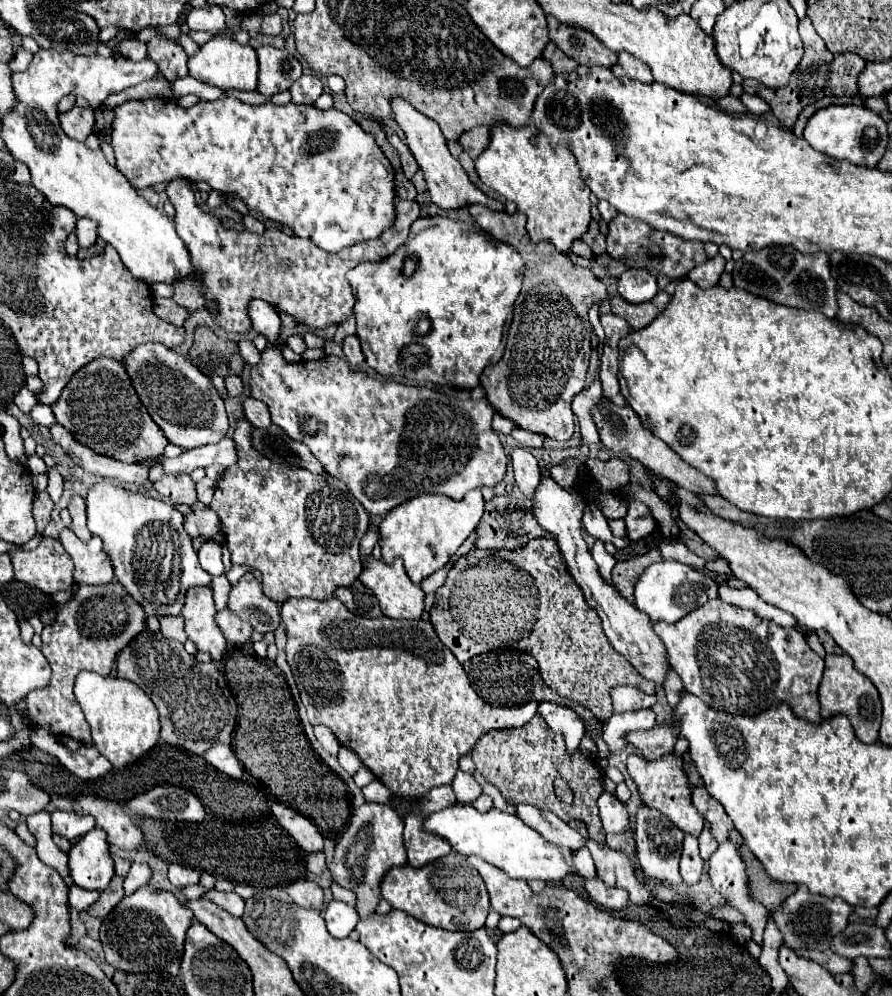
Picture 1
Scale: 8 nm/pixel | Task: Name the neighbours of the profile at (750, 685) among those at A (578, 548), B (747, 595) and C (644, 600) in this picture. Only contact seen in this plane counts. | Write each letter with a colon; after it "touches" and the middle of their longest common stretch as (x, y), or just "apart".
A: touches (661, 642)
B: touches (756, 613)
C: touches (686, 614)

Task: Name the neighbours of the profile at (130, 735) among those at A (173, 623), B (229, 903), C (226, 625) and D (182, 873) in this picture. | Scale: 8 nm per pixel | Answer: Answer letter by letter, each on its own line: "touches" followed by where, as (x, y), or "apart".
A: apart
B: apart
C: apart
D: apart

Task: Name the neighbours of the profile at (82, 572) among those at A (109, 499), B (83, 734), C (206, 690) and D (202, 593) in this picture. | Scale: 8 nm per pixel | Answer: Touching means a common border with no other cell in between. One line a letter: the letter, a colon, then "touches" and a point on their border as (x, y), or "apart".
A: touches (107, 552)
B: touches (94, 585)
C: apart
D: apart

